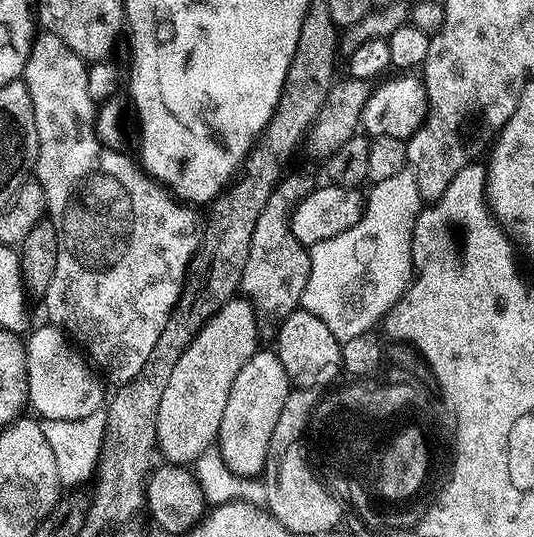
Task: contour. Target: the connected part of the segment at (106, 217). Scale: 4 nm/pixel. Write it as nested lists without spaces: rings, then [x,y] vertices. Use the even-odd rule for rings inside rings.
[[[38,34],[33,40],[33,48],[30,49],[25,62],[23,81],[31,93],[32,105],[35,109],[35,127],[39,129],[39,157],[35,168],[35,182],[43,189],[47,217],[59,233],[59,261],[55,261],[55,273],[43,296],[45,311],[49,314],[47,319],[50,324],[60,327],[68,335],[69,339],[88,356],[94,368],[105,370],[106,380],[109,378],[113,385],[132,383],[133,378],[143,369],[143,365],[147,365],[147,357],[151,357],[151,349],[155,349],[155,341],[159,341],[159,333],[163,333],[163,325],[167,325],[167,317],[179,301],[185,284],[185,275],[189,271],[189,263],[201,243],[202,228],[199,226],[199,219],[197,223],[196,215],[189,212],[192,210],[178,205],[156,182],[146,178],[134,160],[133,164],[127,156],[120,155],[122,153],[120,150],[103,146],[97,136],[98,104],[93,102],[91,93],[87,93],[89,69],[86,60],[80,59],[58,35],[44,34]]]

